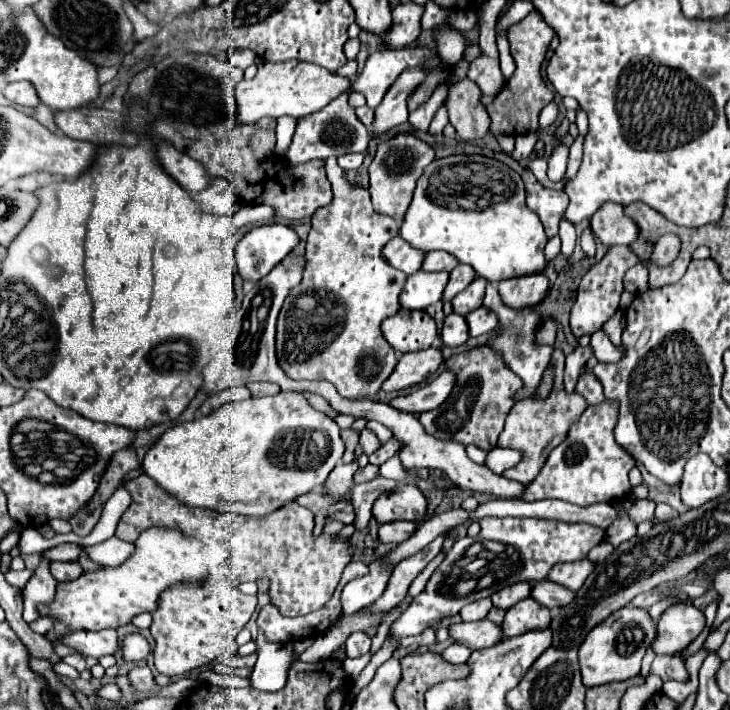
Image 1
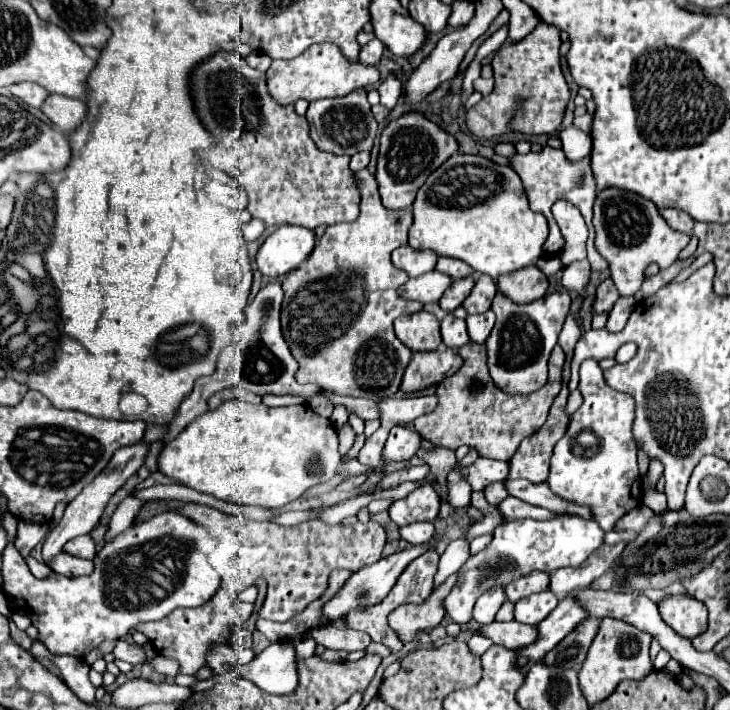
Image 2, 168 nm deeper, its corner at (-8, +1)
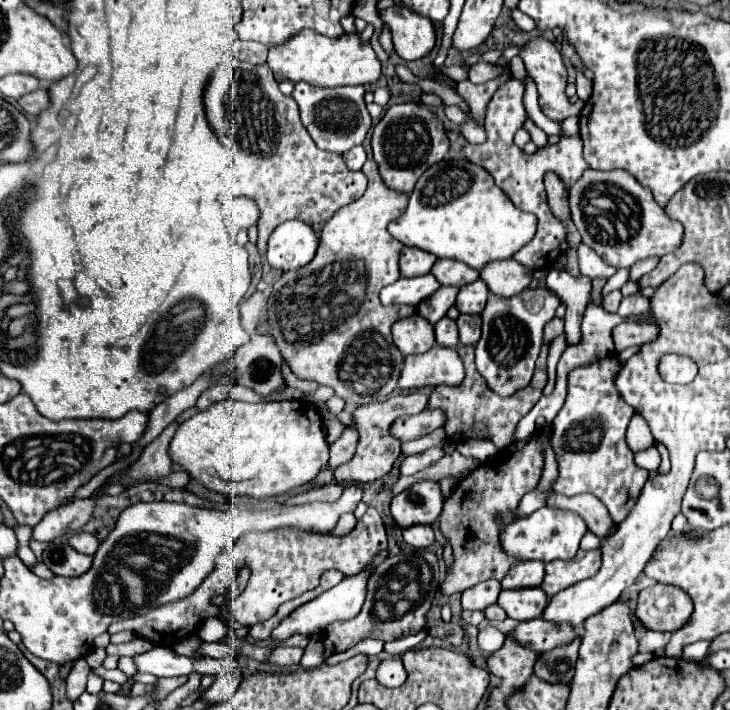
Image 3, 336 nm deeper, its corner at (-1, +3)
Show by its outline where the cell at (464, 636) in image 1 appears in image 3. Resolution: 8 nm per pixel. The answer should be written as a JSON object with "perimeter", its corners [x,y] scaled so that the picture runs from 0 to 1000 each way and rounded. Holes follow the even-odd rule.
{"perimeter":[[[734,870],[734,873],[712,876],[693,896],[699,896],[701,901],[710,901],[710,907],[718,913],[729,913],[732,918],[748,918],[762,910],[778,907],[784,899],[789,899],[789,890],[781,879],[762,882],[756,876]]]}

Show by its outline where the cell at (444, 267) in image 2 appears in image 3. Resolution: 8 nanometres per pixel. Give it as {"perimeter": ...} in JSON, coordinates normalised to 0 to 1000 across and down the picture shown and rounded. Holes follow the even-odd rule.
{"perimeter":[[[597,366],[592,375],[592,386],[600,392],[603,400],[608,403],[636,403],[649,397],[658,383],[649,377],[641,377],[638,372],[627,366]]]}

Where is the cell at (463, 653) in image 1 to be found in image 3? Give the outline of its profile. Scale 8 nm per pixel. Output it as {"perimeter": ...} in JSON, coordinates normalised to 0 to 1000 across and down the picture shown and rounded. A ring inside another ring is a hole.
{"perimeter":[[[666,885],[666,887],[658,887],[655,890],[655,910],[666,918],[679,918],[682,913],[688,913],[690,907],[690,893],[679,885]]]}

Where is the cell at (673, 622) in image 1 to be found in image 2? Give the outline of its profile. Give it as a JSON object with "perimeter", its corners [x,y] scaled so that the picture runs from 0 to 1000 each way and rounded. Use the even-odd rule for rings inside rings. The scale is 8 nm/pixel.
{"perimeter":[[[944,837],[914,839],[900,854],[903,854],[905,870],[927,893],[936,893],[944,901],[968,885],[968,856],[963,854],[963,848],[947,842]],[[963,870],[966,870],[966,879],[963,879]]]}

